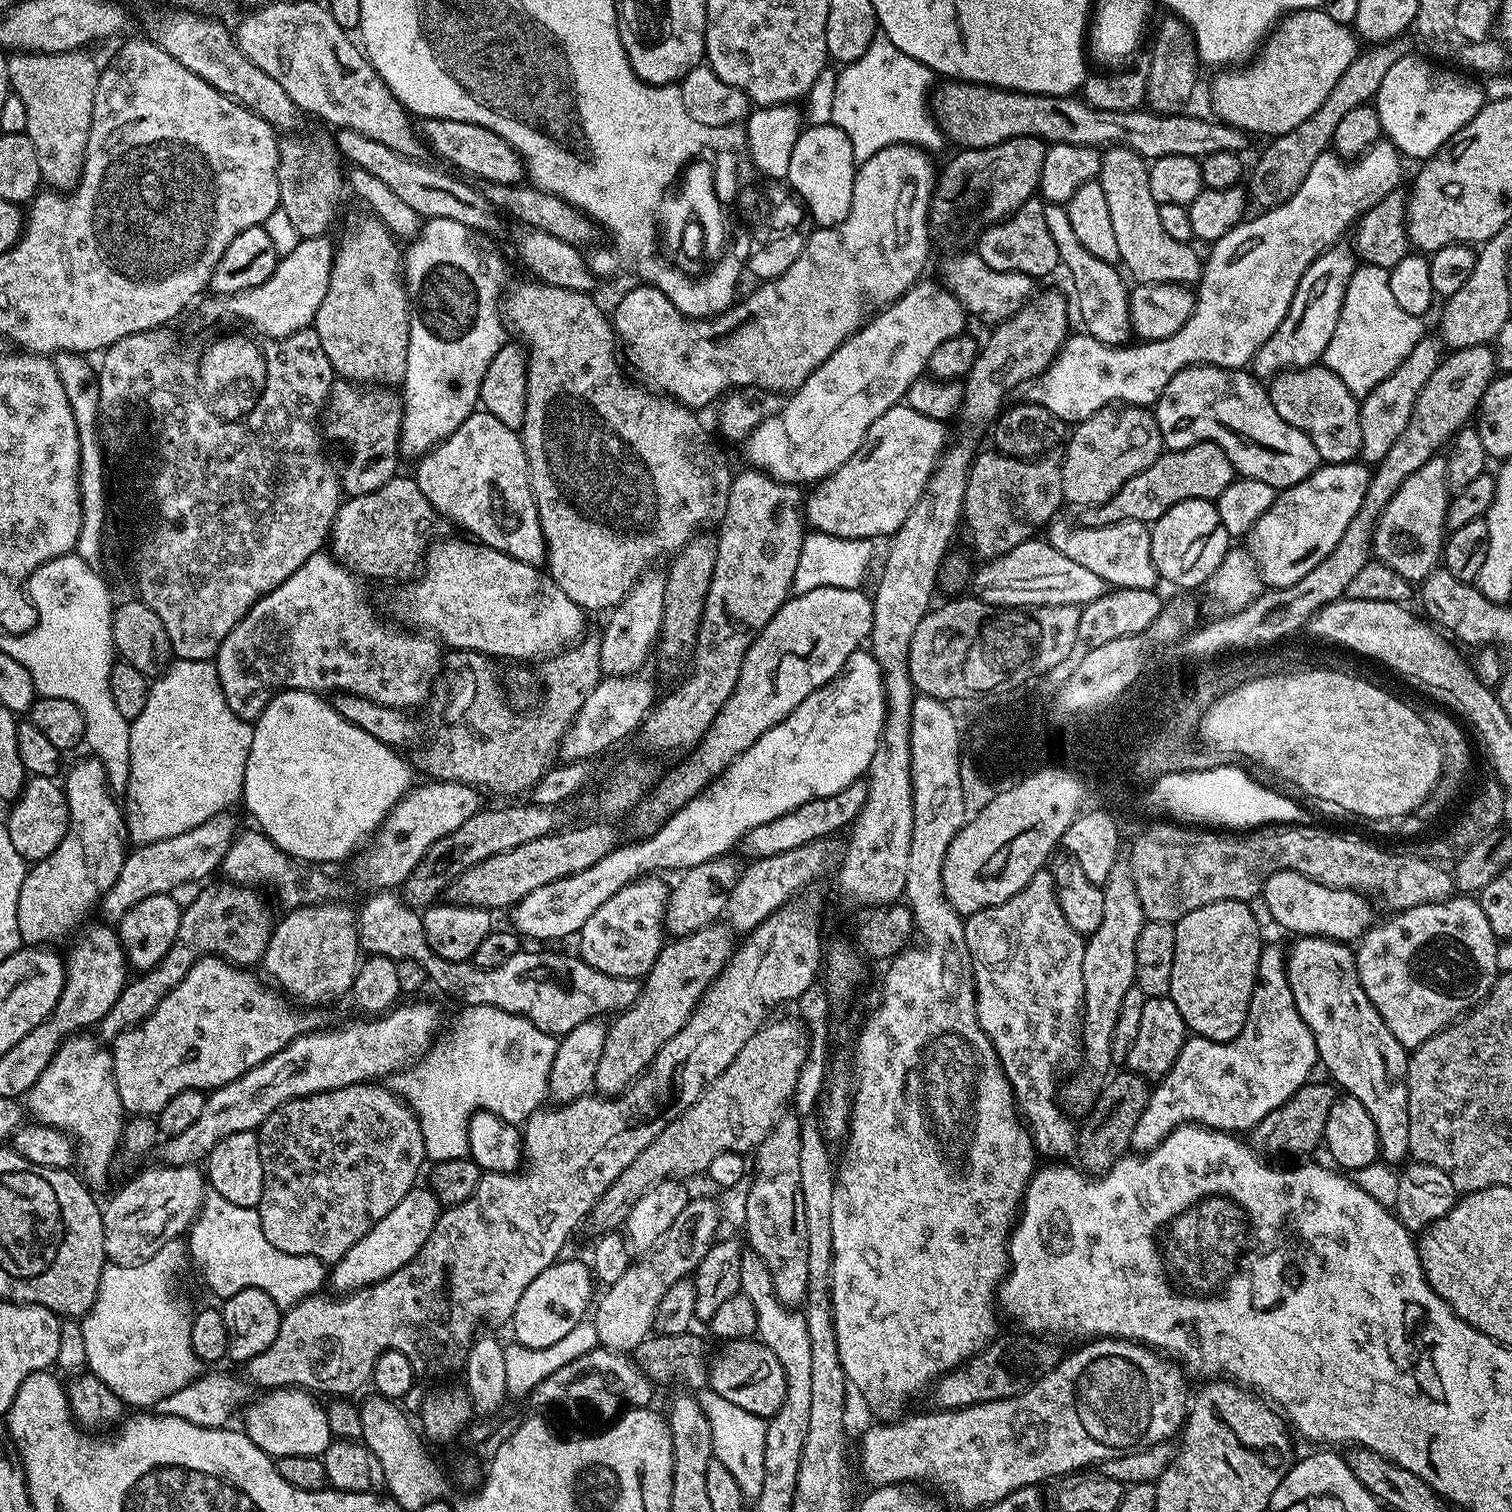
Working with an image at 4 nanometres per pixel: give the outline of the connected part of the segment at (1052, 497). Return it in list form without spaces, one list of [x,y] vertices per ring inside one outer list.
[[[989,450],[975,457],[968,468],[964,513],[962,515],[963,531],[968,531],[968,540],[980,558],[1001,556],[1014,546],[1033,539],[1037,535],[1036,528],[1043,529],[1057,515],[1060,504],[1065,503],[1060,477],[1060,465],[1054,459],[1029,458],[1020,460],[1016,456],[1006,456],[1003,452]]]

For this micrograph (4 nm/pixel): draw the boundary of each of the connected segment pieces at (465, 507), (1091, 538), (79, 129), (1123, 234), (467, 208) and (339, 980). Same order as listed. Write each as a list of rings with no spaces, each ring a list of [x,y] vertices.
[[[477,410],[470,414],[470,418],[466,418],[466,422],[462,422],[462,426],[458,426],[458,430],[454,430],[454,434],[450,434],[419,457],[417,464],[420,465],[414,471],[414,479],[418,490],[426,494],[426,502],[430,502],[430,506],[434,506],[434,510],[445,521],[452,523],[453,520],[458,527],[469,532],[465,532],[469,537],[491,548],[497,548],[507,556],[537,566],[545,563],[544,535],[538,522],[538,506],[534,502],[534,494],[528,481],[528,459],[519,431],[500,422],[494,414]]]
[[[1056,518],[1047,525],[1046,539],[1066,558],[1086,566],[1112,588],[1151,588],[1158,584],[1154,558],[1150,558],[1150,528],[1143,520],[1123,520],[1106,526],[1093,523],[1089,528],[1071,528]]]
[[[77,50],[75,52],[16,52],[15,54],[8,56],[8,75],[10,77],[10,88],[11,91],[18,98],[22,98],[22,106],[26,106],[26,126],[24,127],[24,132],[30,138],[30,142],[34,142],[34,150],[38,154],[38,166],[40,167],[40,178],[41,181],[49,189],[52,190],[71,190],[76,187],[77,184],[80,183],[80,177],[84,175],[84,151],[86,150],[86,146],[88,145],[88,139],[90,138],[90,126],[92,125],[92,111],[94,110],[94,94],[98,90],[98,82],[100,81],[100,73],[102,71],[101,65],[96,65],[94,61],[91,60],[90,57],[87,56],[87,51]]]
[[[1112,146],[1101,155],[1099,182],[1106,194],[1106,202],[1110,209],[1110,223],[1114,226],[1114,235],[1118,242],[1120,264],[1133,276],[1136,284],[1183,284],[1192,286],[1199,281],[1202,271],[1202,256],[1192,249],[1191,243],[1174,242],[1170,234],[1158,219],[1160,205],[1156,203],[1154,194],[1150,194],[1150,178],[1148,177],[1149,161],[1128,148]]]
[[[341,128],[335,134],[336,150],[347,163],[349,160],[352,168],[361,168],[369,174],[374,174],[374,178],[379,178],[401,202],[407,202],[410,210],[417,212],[420,217],[430,220],[451,218],[454,222],[462,222],[462,226],[472,228],[475,232],[495,233],[497,209],[480,193],[479,187],[471,188],[467,179],[457,178],[455,175],[447,176],[428,164],[419,164],[419,159],[390,150],[390,146],[382,146],[382,142],[374,142],[374,138],[366,138],[366,134],[358,130]]]
[[[336,903],[310,904],[292,911],[285,911],[281,915],[281,920],[275,921],[272,937],[264,951],[262,969],[264,968],[265,973],[263,972],[263,975],[281,993],[287,994],[293,1001],[301,1000],[304,1003],[301,1005],[304,1006],[324,1006],[320,1004],[326,1003],[327,1000],[338,999],[343,992],[345,995],[352,987],[357,967],[362,959],[357,932],[357,913],[344,904]]]

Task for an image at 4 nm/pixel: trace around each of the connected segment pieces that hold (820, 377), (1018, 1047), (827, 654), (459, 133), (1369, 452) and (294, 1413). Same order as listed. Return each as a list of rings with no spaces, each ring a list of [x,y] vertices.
[[[929,278],[916,281],[914,287],[899,296],[894,303],[876,313],[859,328],[854,335],[843,340],[802,382],[802,386],[787,397],[788,405],[777,416],[765,415],[759,425],[749,433],[743,441],[744,456],[753,469],[765,472],[783,484],[797,486],[811,485],[825,476],[837,472],[850,458],[854,458],[854,450],[862,446],[862,438],[866,438],[866,430],[886,414],[895,404],[907,397],[910,386],[925,375],[930,354],[946,342],[946,338],[954,338],[965,331],[966,313],[960,299],[948,291],[943,283],[936,284]]]
[[[1041,870],[1021,892],[1006,902],[967,917],[964,937],[970,954],[972,983],[976,986],[976,1017],[1000,1059],[1012,1094],[1016,1097],[1019,1115],[1032,1135],[1032,1145],[1041,1157],[1052,1156],[1048,1158],[1063,1161],[1076,1151],[1078,1128],[1075,1123],[1072,1125],[1073,1117],[1058,1099],[1056,1071],[1075,1048],[1077,1051],[1082,1036],[1082,954],[1085,937],[1076,932],[1070,922],[1066,922],[1066,914],[1062,914],[1060,903],[1056,901],[1056,884],[1048,870]]]
[[[822,586],[818,590],[806,590],[789,595],[788,601],[783,604],[766,622],[766,626],[754,638],[750,650],[746,650],[746,658],[742,662],[742,670],[738,674],[738,682],[726,698],[722,710],[708,727],[700,743],[687,753],[688,758],[670,772],[665,771],[657,782],[656,787],[630,812],[632,828],[636,836],[643,838],[656,832],[682,805],[695,798],[697,793],[704,791],[708,785],[723,773],[724,769],[736,760],[766,730],[778,726],[791,712],[814,690],[826,686],[844,668],[844,664],[861,647],[860,644],[872,635],[872,596],[864,593],[860,588],[839,588],[838,586]]]
[[[425,119],[423,123],[424,125],[418,128],[423,143],[432,147],[434,155],[441,156],[448,164],[453,164],[457,173],[468,178],[477,176],[477,181],[489,180],[495,184],[518,184],[525,179],[524,160],[516,153],[514,146],[506,142],[506,138],[494,134],[494,130],[478,126],[474,122]]]
[[[1425,334],[1420,337],[1414,350],[1406,354],[1406,358],[1394,371],[1388,375],[1374,390],[1370,390],[1360,400],[1360,425],[1362,426],[1362,446],[1359,459],[1369,466],[1379,464],[1380,460],[1390,451],[1397,441],[1398,436],[1410,422],[1410,413],[1414,411],[1414,402],[1418,394],[1422,394],[1422,386],[1426,386],[1426,378],[1434,374],[1434,370],[1440,365],[1446,349],[1436,334]]]
[[[273,1388],[261,1396],[264,1396],[261,1400],[253,1399],[247,1405],[242,1428],[267,1456],[324,1455],[334,1437],[326,1422],[325,1405],[319,1404],[313,1393],[302,1388]]]

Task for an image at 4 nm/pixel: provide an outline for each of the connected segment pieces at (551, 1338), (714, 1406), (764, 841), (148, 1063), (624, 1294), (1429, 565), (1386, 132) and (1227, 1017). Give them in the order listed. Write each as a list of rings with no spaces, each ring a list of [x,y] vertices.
[[[561,1259],[550,1265],[530,1286],[526,1286],[526,1294],[518,1298],[518,1306],[514,1310],[510,1321],[510,1329],[514,1335],[515,1343],[527,1348],[545,1348],[554,1346],[561,1338],[566,1338],[574,1326],[578,1326],[590,1312],[593,1303],[592,1284],[594,1277],[592,1269],[587,1263],[580,1260]]]
[[[704,1390],[698,1396],[702,1410],[706,1414],[706,1422],[710,1422],[710,1438],[712,1454],[730,1475],[738,1481],[738,1490],[742,1490],[745,1501],[751,1502],[762,1494],[762,1481],[766,1475],[766,1430],[765,1417],[755,1416],[742,1406],[734,1406],[726,1402],[718,1393]]]
[[[857,782],[846,790],[838,790],[838,794],[830,794],[826,798],[814,798],[790,810],[790,814],[782,814],[782,818],[774,818],[774,822],[762,822],[762,826],[754,826],[754,830],[741,837],[738,848],[744,851],[748,858],[759,858],[786,854],[786,850],[806,846],[806,842],[835,837],[837,835],[835,832],[843,833],[856,819],[856,815],[860,813],[866,802],[867,793],[867,783]]]
[[[204,956],[198,962],[194,962],[194,966],[190,966],[186,978],[182,978],[182,982],[178,982],[178,986],[174,986],[174,990],[170,990],[170,994],[166,994],[166,998],[162,998],[162,1002],[158,1002],[158,1006],[144,1021],[135,1024],[133,1028],[127,1028],[122,1034],[118,1034],[115,1040],[111,1041],[110,1051],[114,1066],[114,1082],[118,1086],[118,1098],[122,1098],[125,1113],[155,1117],[162,1110],[162,1106],[166,1106],[166,1102],[170,1102],[170,1098],[174,1098],[174,1094],[182,1094],[182,1090],[194,1090],[195,1088],[211,1090],[226,1086],[230,1082],[234,1082],[234,1078],[242,1078],[242,1074],[246,1074],[246,1070],[250,1070],[261,1064],[266,1058],[278,1054],[278,1050],[285,1048],[297,1036],[325,1027],[324,1016],[320,1013],[323,1011],[300,1010],[304,1012],[295,1012],[291,1008],[293,1005],[275,987],[267,986],[268,988],[264,988],[265,981],[259,975],[256,977],[252,972],[255,971],[244,966],[229,964],[227,960],[221,960],[219,956]]]
[[[689,1199],[688,1206],[682,1210],[682,1214],[678,1214],[678,1218],[674,1218],[674,1223],[670,1230],[666,1230],[660,1243],[643,1258],[629,1264],[626,1274],[622,1274],[618,1282],[607,1285],[603,1289],[604,1297],[595,1301],[594,1323],[599,1345],[607,1350],[628,1354],[651,1337],[660,1299],[668,1293],[670,1286],[695,1273],[717,1236],[715,1206],[708,1200]]]
[[[1435,456],[1398,486],[1394,498],[1382,510],[1372,531],[1372,550],[1381,564],[1398,570],[1402,578],[1418,584],[1432,573],[1442,558],[1446,538],[1445,516],[1450,493],[1446,486],[1446,458]]]
[[[1411,54],[1402,58],[1400,62],[1396,62],[1386,73],[1386,78],[1378,87],[1376,97],[1374,99],[1374,107],[1378,118],[1380,119],[1380,131],[1405,157],[1413,156],[1416,162],[1423,162],[1429,156],[1435,156],[1447,140],[1450,140],[1454,134],[1458,134],[1458,130],[1462,130],[1462,126],[1466,126],[1466,122],[1470,122],[1470,118],[1474,118],[1474,114],[1478,114],[1478,110],[1486,102],[1486,92],[1483,87],[1480,88],[1467,75],[1461,74],[1459,71],[1447,72],[1439,63],[1433,62],[1431,59],[1423,60],[1418,54]]]
[[[1223,900],[1222,902],[1214,902],[1210,906],[1202,906],[1198,910],[1190,910],[1190,914],[1186,914],[1182,919],[1175,921],[1175,926],[1174,970],[1170,970],[1170,990],[1167,995],[1174,1002],[1174,1006],[1178,1006],[1178,1014],[1182,1014],[1184,1025],[1188,1028],[1189,1033],[1201,1036],[1207,1040],[1216,1040],[1219,1044],[1232,1040],[1242,1030],[1242,1026],[1248,1017],[1248,1007],[1252,1001],[1256,975],[1258,974],[1258,962],[1260,961],[1260,950],[1262,947],[1262,941],[1260,941],[1262,929],[1258,926],[1258,922],[1254,922],[1254,914],[1243,900]]]

